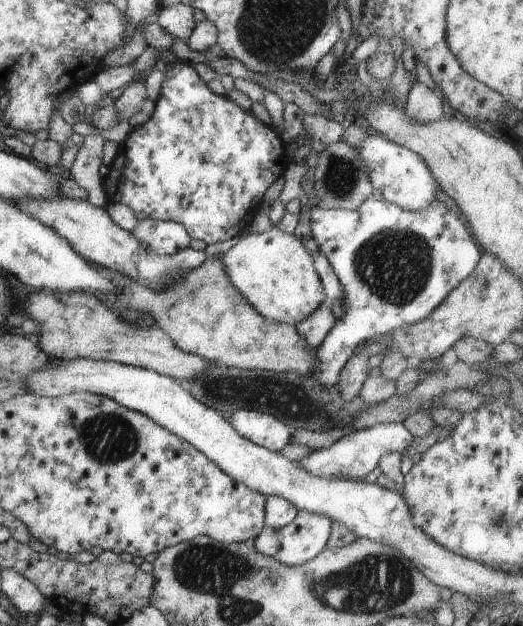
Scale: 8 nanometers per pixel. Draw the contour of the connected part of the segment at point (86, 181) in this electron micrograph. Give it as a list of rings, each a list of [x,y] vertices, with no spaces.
[[[87,135],[83,140],[83,147],[79,149],[73,165],[69,168],[70,177],[88,191],[87,201],[98,207],[108,204],[106,193],[102,187],[103,179],[99,175],[99,167],[103,163],[103,135]]]

